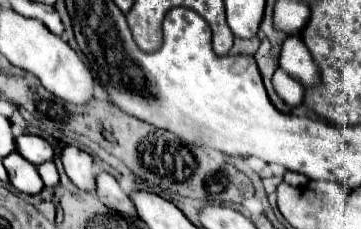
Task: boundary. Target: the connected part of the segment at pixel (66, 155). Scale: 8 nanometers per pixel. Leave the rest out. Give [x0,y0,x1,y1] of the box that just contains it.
[60,144,96,190]

